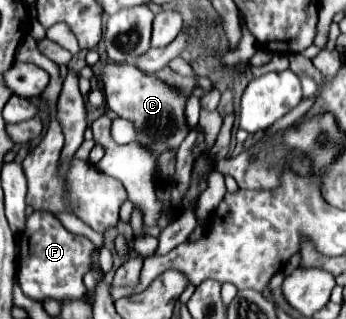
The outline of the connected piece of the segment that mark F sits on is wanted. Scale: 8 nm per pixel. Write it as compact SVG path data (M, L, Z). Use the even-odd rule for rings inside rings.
M34 211L28 217L26 231L20 235L20 263L18 263L18 283L30 299L44 301L46 297L82 299L86 297L86 285L82 281L84 273L90 269L90 253L94 245L80 235L70 233L62 223L48 211Z

